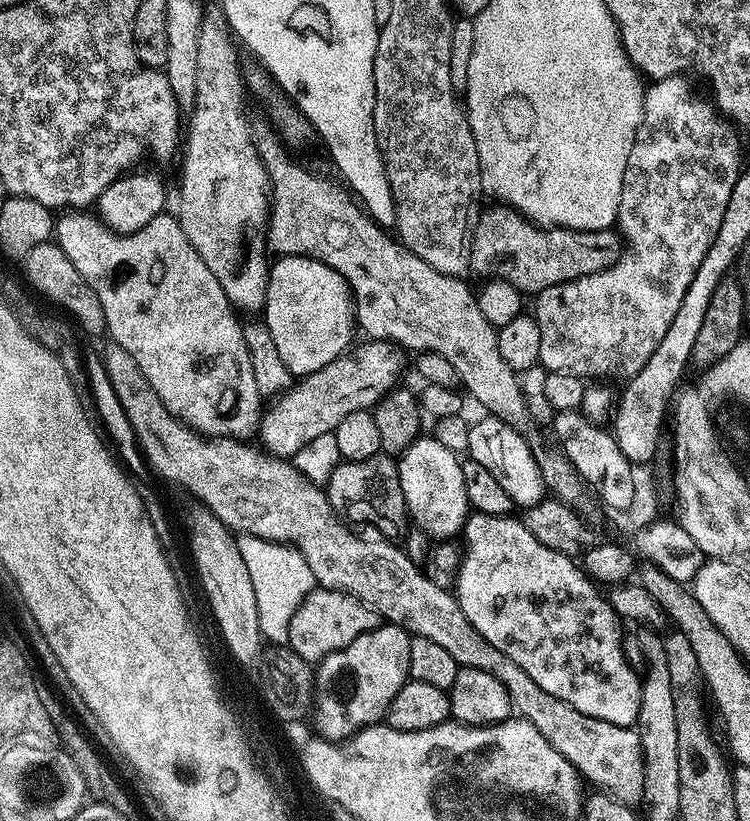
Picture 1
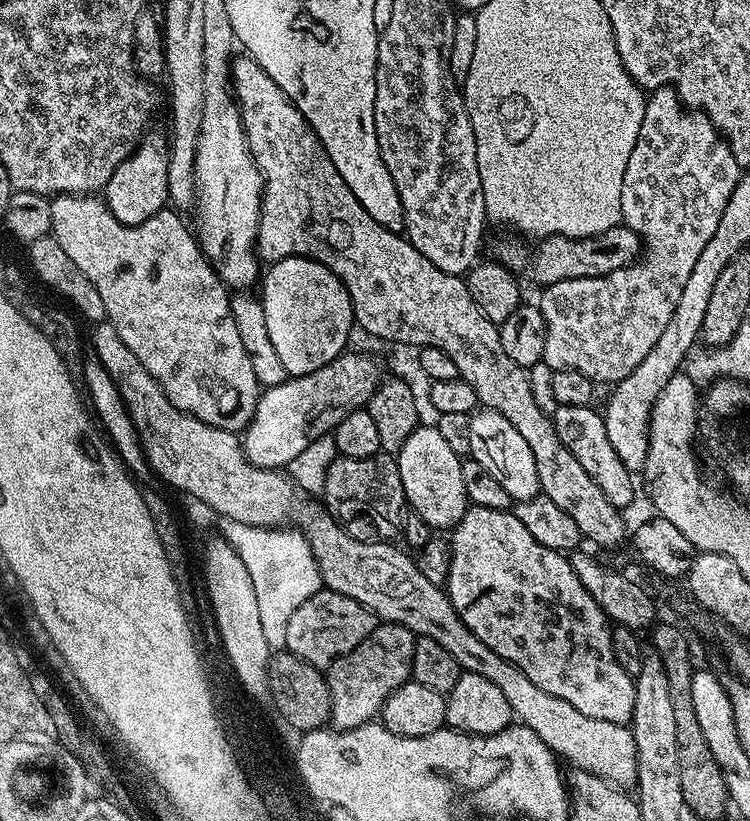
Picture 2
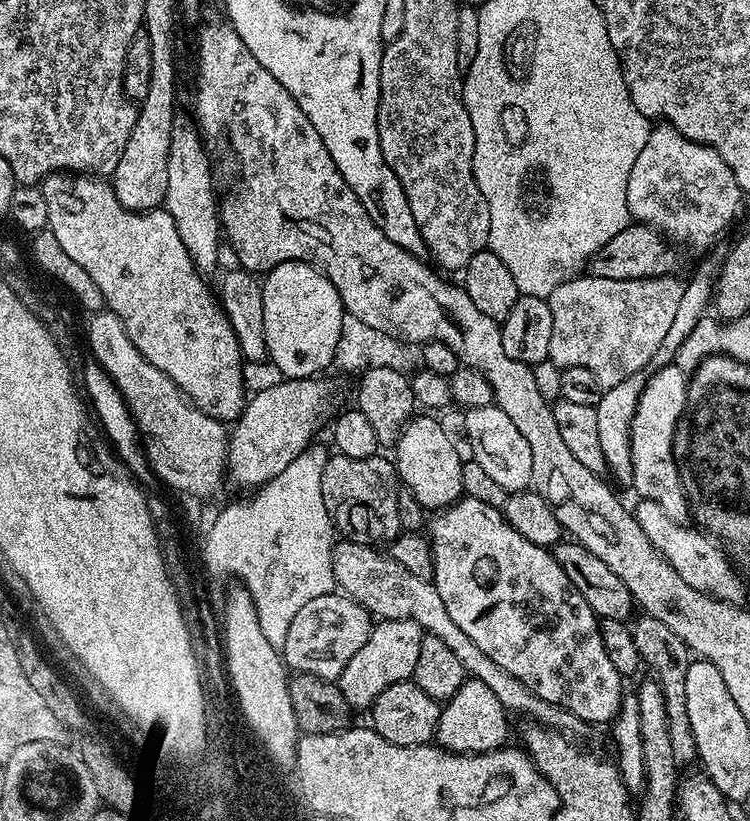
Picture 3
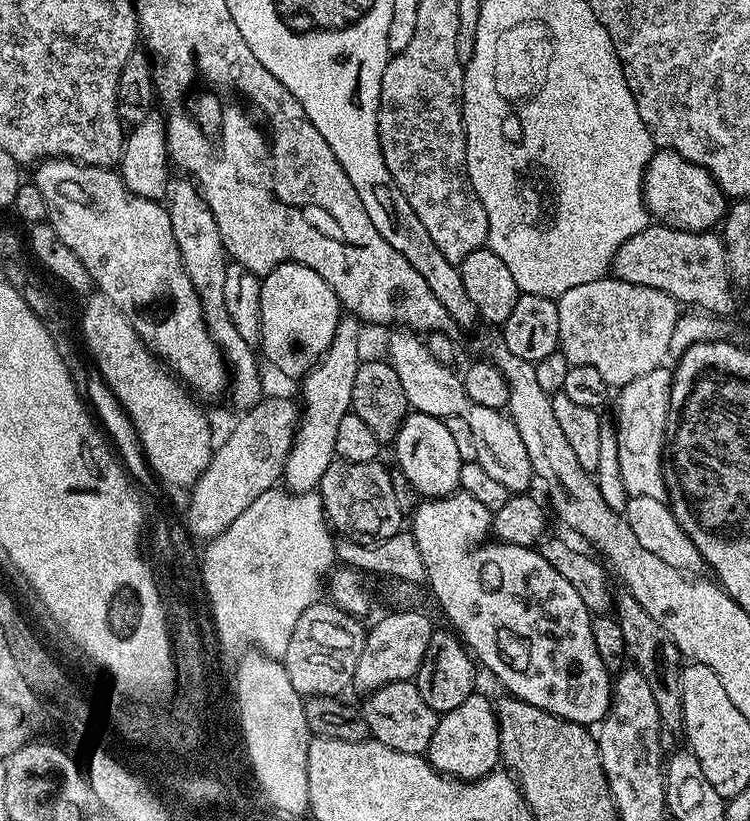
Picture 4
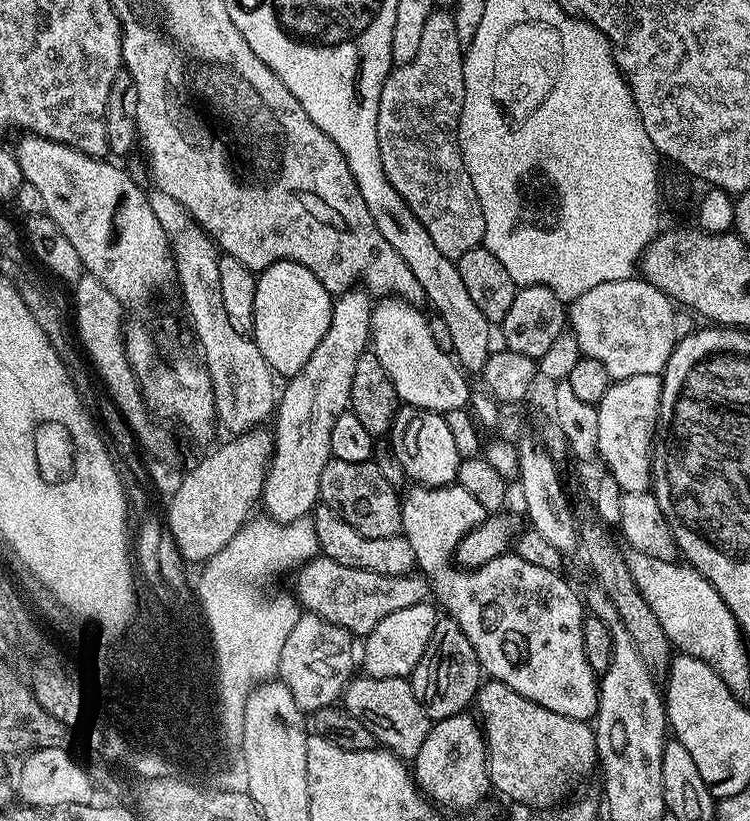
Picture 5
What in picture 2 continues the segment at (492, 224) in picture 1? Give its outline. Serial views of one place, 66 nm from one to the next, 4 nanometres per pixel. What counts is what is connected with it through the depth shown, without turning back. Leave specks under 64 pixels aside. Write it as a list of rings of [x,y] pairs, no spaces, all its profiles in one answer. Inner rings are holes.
[[[617,226],[597,236],[546,236],[532,252],[528,260],[528,248],[520,240],[500,240],[496,244],[495,259],[511,268],[513,273],[520,271],[528,264],[528,272],[540,283],[547,286],[554,282],[573,280],[583,276],[605,276],[614,270],[635,264],[642,252],[640,235],[627,226]]]

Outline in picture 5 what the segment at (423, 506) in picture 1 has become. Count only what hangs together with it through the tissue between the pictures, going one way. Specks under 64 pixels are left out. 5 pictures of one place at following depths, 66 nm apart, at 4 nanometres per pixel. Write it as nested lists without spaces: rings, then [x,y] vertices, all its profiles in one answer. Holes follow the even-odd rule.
[[[401,407],[396,413],[396,421],[392,423],[390,443],[398,454],[398,462],[402,462],[402,470],[406,470],[413,485],[441,488],[455,481],[461,458],[454,446],[454,438],[450,435],[450,426],[446,426],[441,413]]]

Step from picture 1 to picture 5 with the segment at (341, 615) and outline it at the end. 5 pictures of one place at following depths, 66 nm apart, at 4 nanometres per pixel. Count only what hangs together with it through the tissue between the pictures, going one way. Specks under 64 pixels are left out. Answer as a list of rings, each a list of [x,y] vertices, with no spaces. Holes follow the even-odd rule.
[[[302,614],[298,622],[294,622],[294,630],[290,630],[290,638],[286,638],[286,646],[282,646],[279,679],[284,681],[290,694],[294,694],[294,702],[305,714],[311,714],[320,708],[331,708],[343,697],[348,681],[353,679],[358,668],[358,652],[352,649],[354,637],[352,633],[340,628],[337,624],[326,622],[320,616]]]

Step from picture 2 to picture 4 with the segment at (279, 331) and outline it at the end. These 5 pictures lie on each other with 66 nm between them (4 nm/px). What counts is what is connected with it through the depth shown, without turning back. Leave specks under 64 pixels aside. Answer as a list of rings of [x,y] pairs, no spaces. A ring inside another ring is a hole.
[[[280,264],[269,276],[263,277],[260,281],[260,293],[262,294],[262,330],[260,331],[259,347],[264,348],[264,356],[284,376],[307,376],[324,351],[330,346],[330,342],[336,333],[338,322],[342,319],[340,300],[326,286],[314,270],[310,270],[301,264]]]

